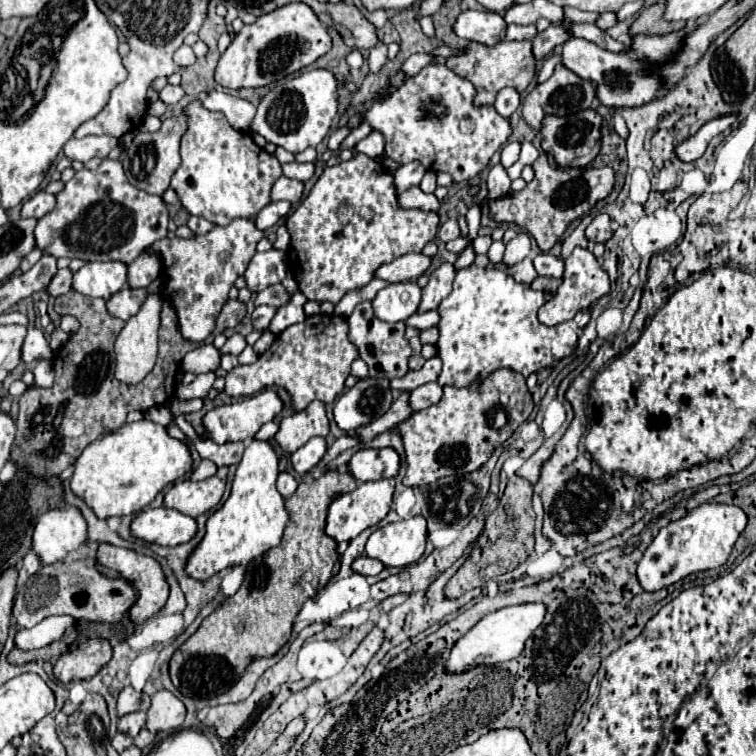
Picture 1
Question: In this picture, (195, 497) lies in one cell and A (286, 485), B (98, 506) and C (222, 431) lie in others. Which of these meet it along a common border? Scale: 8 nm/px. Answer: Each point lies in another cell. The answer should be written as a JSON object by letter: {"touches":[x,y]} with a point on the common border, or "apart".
{"A":"apart","B":{"touches":[179,479]},"C":"apart"}

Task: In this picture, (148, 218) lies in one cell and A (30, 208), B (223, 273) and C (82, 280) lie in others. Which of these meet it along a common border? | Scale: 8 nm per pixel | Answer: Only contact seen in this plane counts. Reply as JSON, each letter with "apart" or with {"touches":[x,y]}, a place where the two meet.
{"A":{"touches":[51,210]},"B":{"touches":[154,242]},"C":{"touches":[107,260]}}

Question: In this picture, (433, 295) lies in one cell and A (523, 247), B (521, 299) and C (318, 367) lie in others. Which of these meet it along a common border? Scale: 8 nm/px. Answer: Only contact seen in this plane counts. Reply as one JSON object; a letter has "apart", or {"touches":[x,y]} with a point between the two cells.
{"A":"apart","B":{"touches":[450,291]},"C":"apart"}

